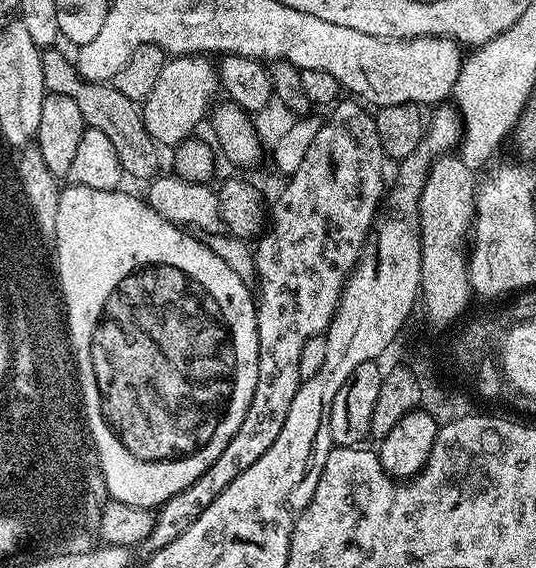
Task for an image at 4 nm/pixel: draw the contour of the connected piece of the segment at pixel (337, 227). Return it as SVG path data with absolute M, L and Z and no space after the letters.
M338 100L332 106L333 114L326 116L319 133L312 140L303 163L285 181L285 190L271 205L271 220L256 242L253 254L257 268L255 304L259 339L259 379L255 379L255 395L251 395L251 403L247 407L247 415L243 415L243 423L239 423L239 431L235 431L231 443L223 447L223 455L219 455L219 459L215 459L215 463L211 463L211 467L207 467L207 471L203 471L203 475L191 483L191 487L179 491L179 495L158 508L153 529L146 541L146 546L154 552L187 531L187 527L191 527L191 523L195 523L199 515L203 515L203 511L207 511L207 507L211 507L211 503L215 503L215 499L219 499L219 495L231 487L234 479L239 479L239 475L243 475L243 471L247 471L255 459L267 452L267 447L279 439L279 431L283 431L287 411L291 411L291 399L295 399L295 391L299 391L303 380L299 375L299 355L303 352L303 343L312 337L322 336L328 330L341 293L345 290L345 282L361 260L362 252L370 240L379 213L377 204L383 201L383 190L387 185L387 158L379 143L376 116L368 111L360 100Z

